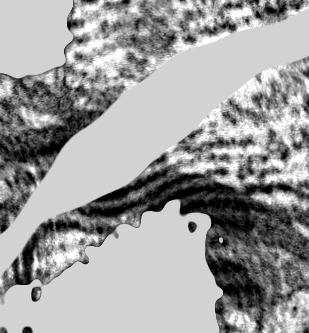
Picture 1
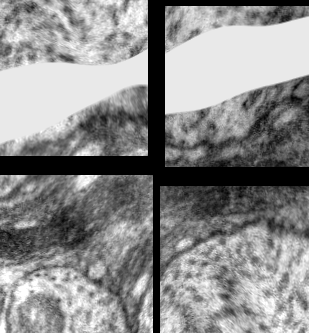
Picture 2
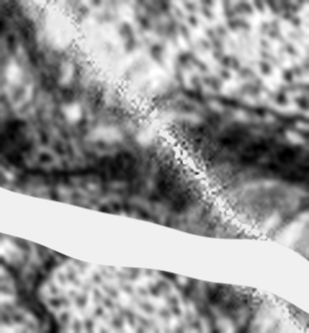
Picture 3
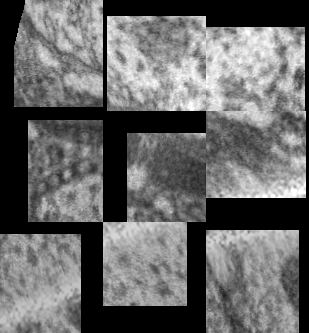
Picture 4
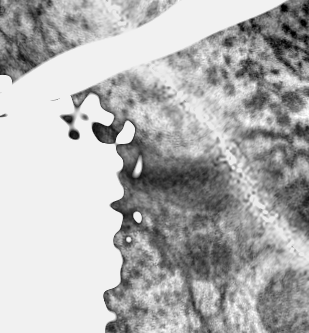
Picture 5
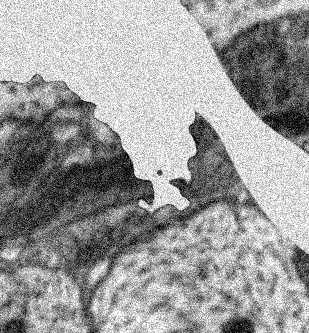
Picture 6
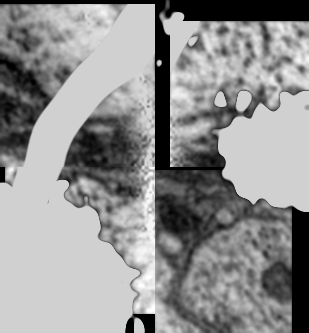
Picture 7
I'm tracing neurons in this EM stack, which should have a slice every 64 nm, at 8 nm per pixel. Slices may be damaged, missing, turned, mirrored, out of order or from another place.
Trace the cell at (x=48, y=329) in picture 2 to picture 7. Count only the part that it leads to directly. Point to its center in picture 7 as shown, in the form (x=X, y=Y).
(x=256, y=282)

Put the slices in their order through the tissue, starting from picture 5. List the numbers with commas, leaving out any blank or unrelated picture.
5, 1, 4, 3, 2, 7, 6

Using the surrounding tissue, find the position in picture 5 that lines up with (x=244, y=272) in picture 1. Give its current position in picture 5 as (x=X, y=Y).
(x=216, y=242)

